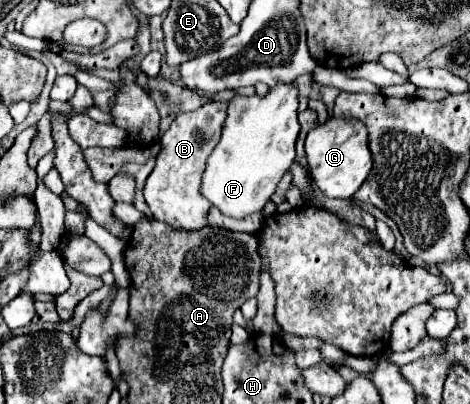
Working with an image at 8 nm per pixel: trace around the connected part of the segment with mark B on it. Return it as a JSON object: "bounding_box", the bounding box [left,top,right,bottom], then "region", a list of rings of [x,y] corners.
{"bounding_box":[144,101,226,229],"region":[[[208,101],[200,109],[180,113],[170,129],[162,135],[162,151],[156,157],[156,167],[144,185],[144,197],[156,221],[162,221],[174,229],[200,229],[206,225],[208,199],[200,193],[206,159],[216,147],[226,115],[226,103]]]}

